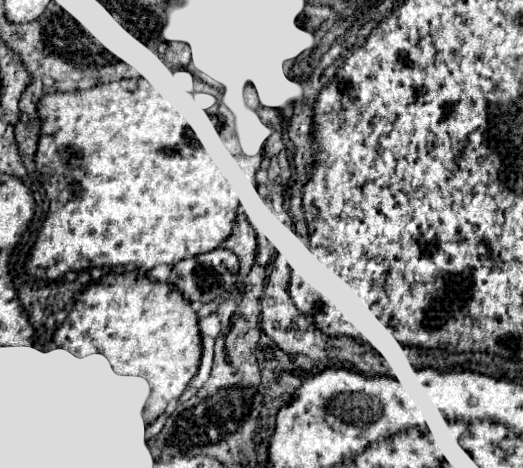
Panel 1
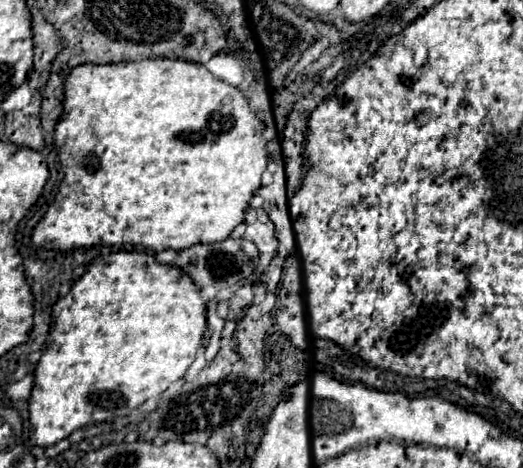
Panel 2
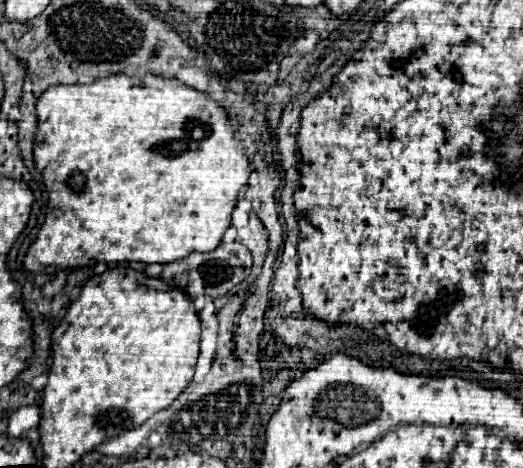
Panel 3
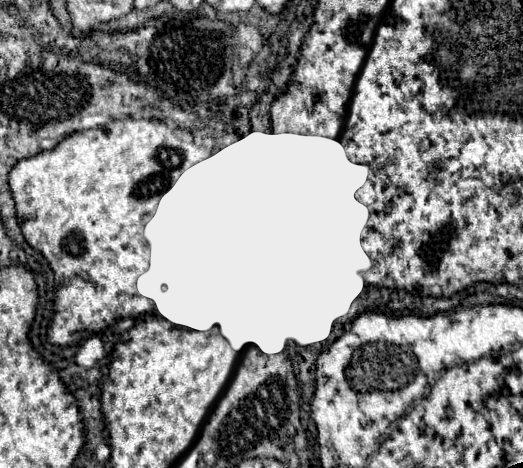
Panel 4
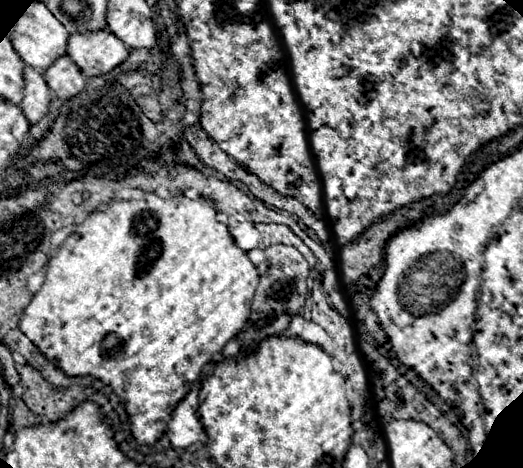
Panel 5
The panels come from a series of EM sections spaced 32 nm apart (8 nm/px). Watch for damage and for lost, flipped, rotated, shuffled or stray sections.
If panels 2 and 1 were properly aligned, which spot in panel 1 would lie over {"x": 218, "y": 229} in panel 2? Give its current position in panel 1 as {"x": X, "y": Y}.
{"x": 202, "y": 242}

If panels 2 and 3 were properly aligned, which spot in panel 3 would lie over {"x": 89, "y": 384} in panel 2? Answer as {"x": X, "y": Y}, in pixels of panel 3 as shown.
{"x": 99, "y": 403}

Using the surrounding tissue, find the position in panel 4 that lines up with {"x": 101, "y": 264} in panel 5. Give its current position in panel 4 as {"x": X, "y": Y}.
{"x": 106, "y": 168}

